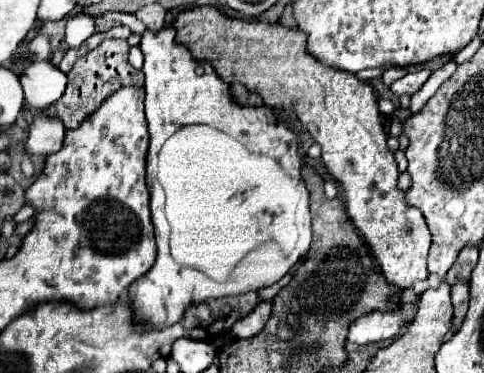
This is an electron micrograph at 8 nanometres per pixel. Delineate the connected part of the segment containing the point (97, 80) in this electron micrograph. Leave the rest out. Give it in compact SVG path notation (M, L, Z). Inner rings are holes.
M104 40L98 48L88 52L82 60L74 64L74 68L68 72L68 86L62 98L54 104L50 104L44 112L52 118L60 118L66 128L78 128L90 114L96 112L96 108L114 94L116 90L124 86L136 86L142 88L144 76L142 70L136 70L128 62L128 42L126 40Z

